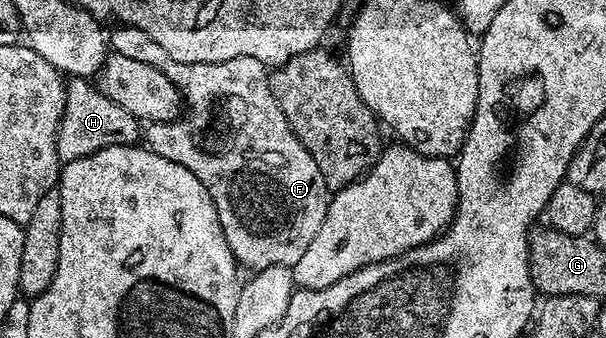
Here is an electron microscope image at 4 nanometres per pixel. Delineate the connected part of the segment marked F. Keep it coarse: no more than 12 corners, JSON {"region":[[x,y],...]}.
{"region":[[110,48],[192,107],[153,152],[210,190],[237,265],[296,264],[330,189],[258,58]]}

